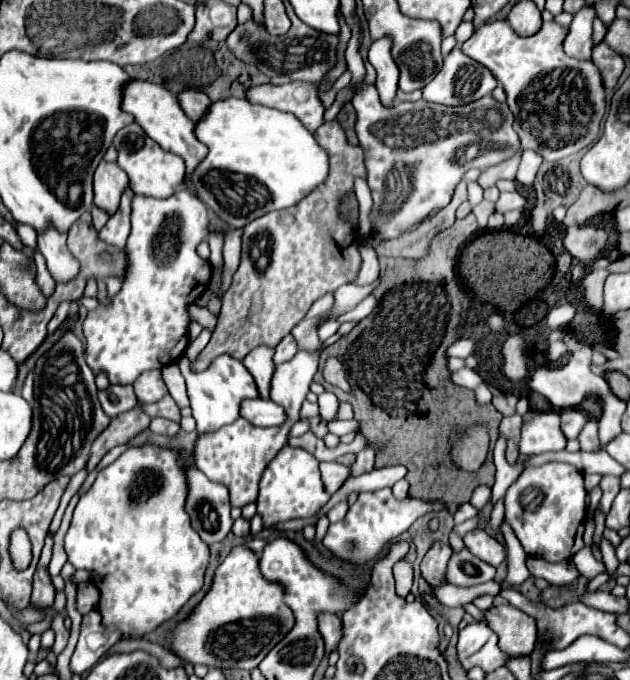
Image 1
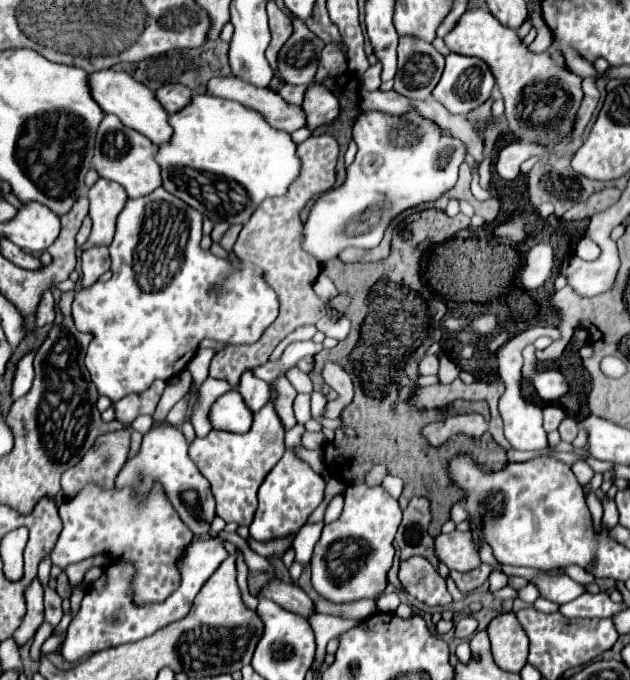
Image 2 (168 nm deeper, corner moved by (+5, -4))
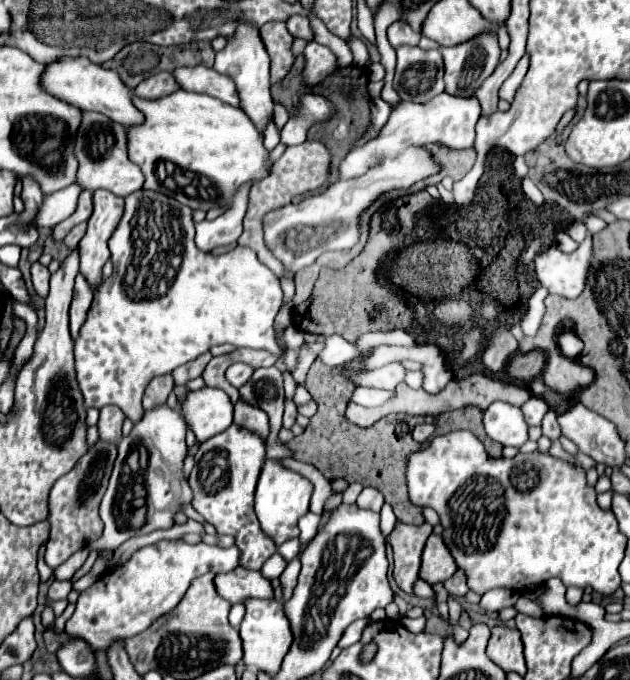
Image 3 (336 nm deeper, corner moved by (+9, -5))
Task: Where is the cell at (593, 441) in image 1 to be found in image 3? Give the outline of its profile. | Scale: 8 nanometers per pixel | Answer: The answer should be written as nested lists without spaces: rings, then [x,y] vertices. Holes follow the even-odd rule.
[[[549,410],[543,418],[543,434],[549,438],[549,440],[559,440],[561,438],[561,428],[559,428],[559,422],[557,422],[557,414],[553,410]]]

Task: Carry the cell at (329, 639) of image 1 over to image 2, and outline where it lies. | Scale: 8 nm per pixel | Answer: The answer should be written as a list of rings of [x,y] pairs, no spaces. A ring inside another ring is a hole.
[[[273,577],[271,581],[267,581],[267,583],[263,585],[263,589],[259,591],[259,595],[265,597],[265,599],[275,601],[277,605],[285,607],[287,611],[301,613],[303,617],[309,617],[311,611],[313,611],[313,603],[311,603],[311,599],[303,593],[301,587],[291,585],[291,583],[283,583],[283,581],[277,579],[277,577]]]

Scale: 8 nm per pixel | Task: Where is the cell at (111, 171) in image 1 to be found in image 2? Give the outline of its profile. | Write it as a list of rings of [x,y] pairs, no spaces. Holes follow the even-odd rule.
[[[99,179],[91,189],[89,189],[89,217],[93,219],[93,229],[85,245],[81,245],[81,251],[97,245],[109,245],[113,239],[113,229],[115,229],[115,219],[123,211],[127,203],[127,193],[121,189],[121,185]]]

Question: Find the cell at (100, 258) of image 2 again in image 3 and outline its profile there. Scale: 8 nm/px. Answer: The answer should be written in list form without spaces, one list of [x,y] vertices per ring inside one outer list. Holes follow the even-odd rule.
[[[79,274],[77,280],[75,280],[75,292],[73,292],[73,302],[71,302],[71,310],[69,310],[71,336],[73,338],[77,338],[79,328],[85,322],[85,314],[87,314],[87,310],[91,306],[91,300],[93,300],[93,288],[85,280],[85,276]]]

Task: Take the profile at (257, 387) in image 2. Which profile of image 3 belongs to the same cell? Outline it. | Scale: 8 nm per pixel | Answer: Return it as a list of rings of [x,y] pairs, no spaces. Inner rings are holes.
[[[237,402],[235,404],[235,424],[251,430],[251,432],[257,432],[261,434],[261,438],[265,440],[267,438],[267,432],[269,432],[269,420],[267,420],[267,414],[261,412],[261,408],[257,406],[249,406],[247,402]]]

